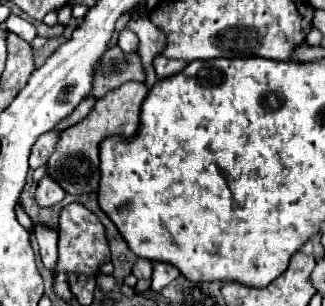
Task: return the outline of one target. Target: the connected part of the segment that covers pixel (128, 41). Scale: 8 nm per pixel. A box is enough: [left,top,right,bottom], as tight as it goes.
[119,28,139,52]

